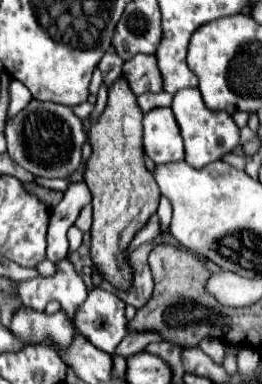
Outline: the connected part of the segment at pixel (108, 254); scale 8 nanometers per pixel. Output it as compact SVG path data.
M117 80L117 84L109 88L105 112L89 130L93 154L85 170L85 184L93 198L91 260L101 276L117 290L129 290L133 286L133 268L129 264L127 248L159 206L157 184L143 162L141 118L143 112L137 108L137 100L133 92L129 92L129 84Z

